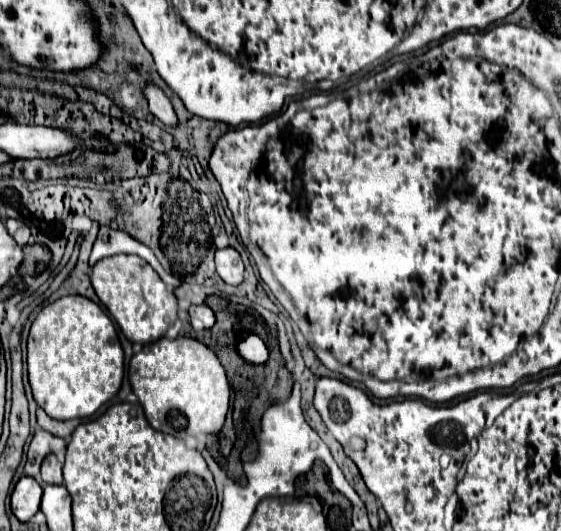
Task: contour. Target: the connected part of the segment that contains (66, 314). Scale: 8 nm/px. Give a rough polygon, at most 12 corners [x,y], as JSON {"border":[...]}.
{"border":[[84,296],[28,336],[34,400],[86,418],[122,386],[112,318]]}

